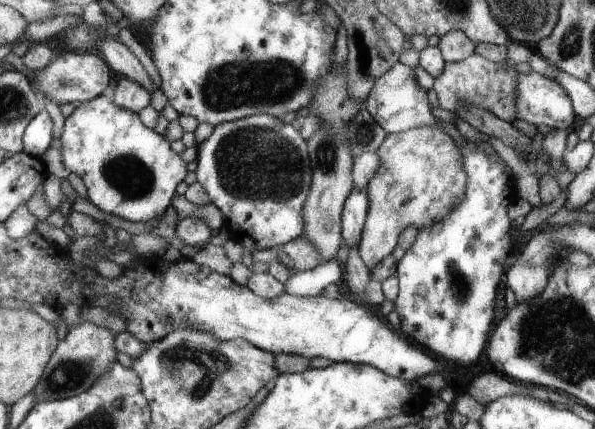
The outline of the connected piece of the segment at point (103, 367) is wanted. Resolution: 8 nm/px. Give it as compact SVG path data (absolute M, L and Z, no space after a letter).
M87 320L76 323L60 342L60 346L54 351L49 366L46 367L45 376L41 383L32 391L38 402L49 400L64 400L71 396L79 395L93 387L98 379L116 363L118 355L115 347L116 334L109 328Z

